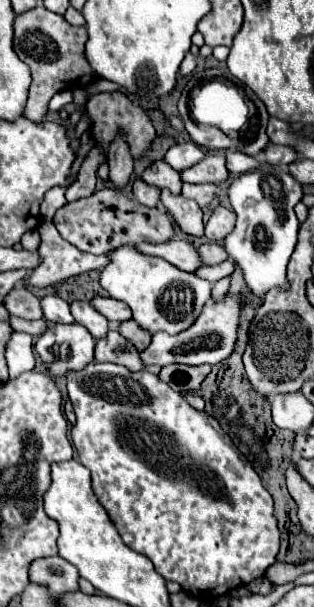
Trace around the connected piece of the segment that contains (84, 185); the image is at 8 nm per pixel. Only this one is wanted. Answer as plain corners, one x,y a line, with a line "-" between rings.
92,149
90,155
86,157
86,161
80,165
80,171
78,171
78,179
74,185
70,185
66,189
66,201
72,203
72,201
78,201
82,197
88,197
94,193
94,187
96,187
96,169
98,169
98,163
104,159
104,155
100,153
100,149

